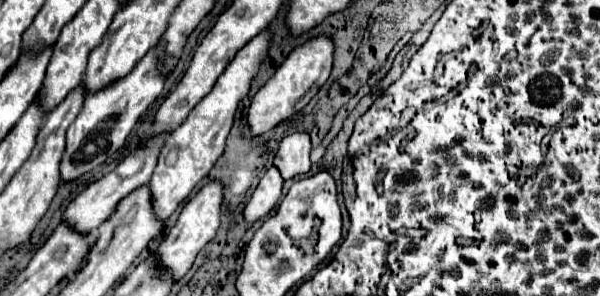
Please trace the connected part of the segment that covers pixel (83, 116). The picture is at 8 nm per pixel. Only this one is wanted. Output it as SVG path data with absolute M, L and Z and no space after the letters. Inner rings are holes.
M153 47L137 65L135 69L117 83L111 83L103 91L95 95L87 95L81 113L67 129L67 147L61 159L61 183L73 181L83 173L93 171L101 163L105 163L115 151L119 151L131 133L137 119L147 111L147 107L161 95L165 75L157 71L157 55L165 55L163 49Z

